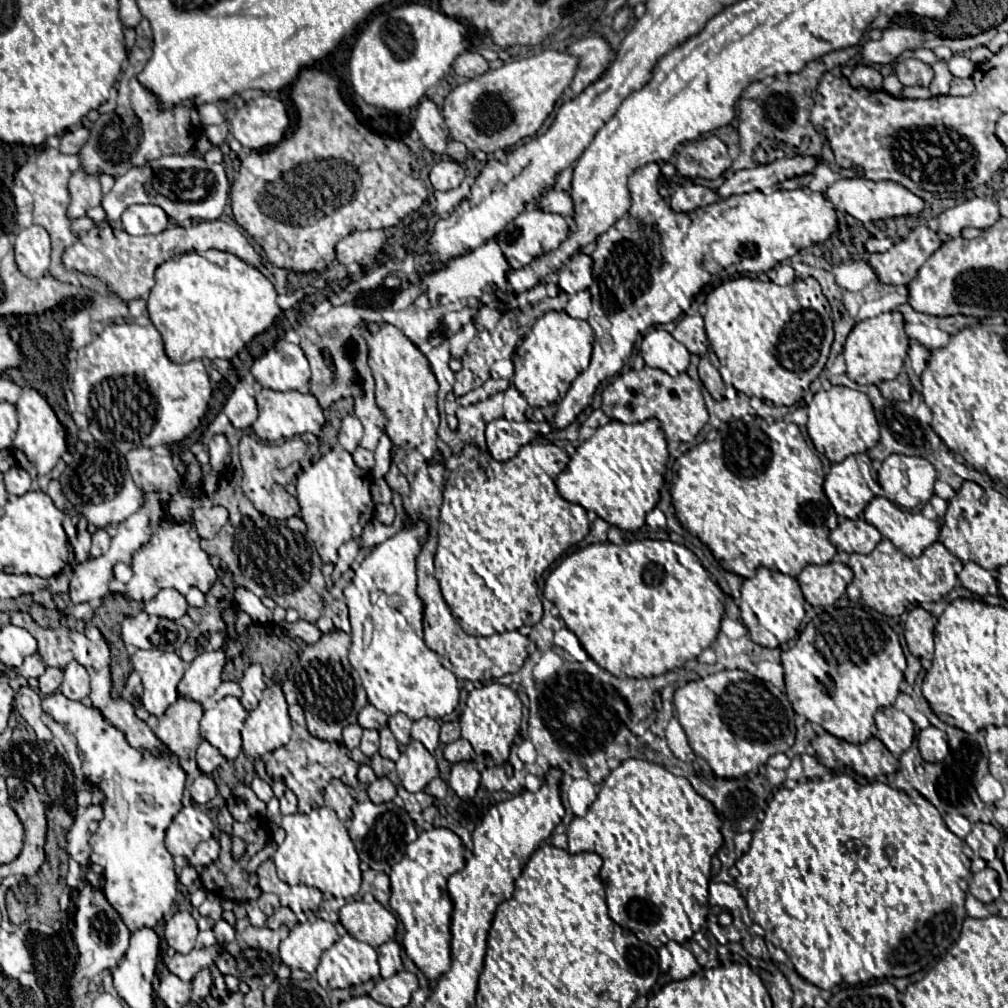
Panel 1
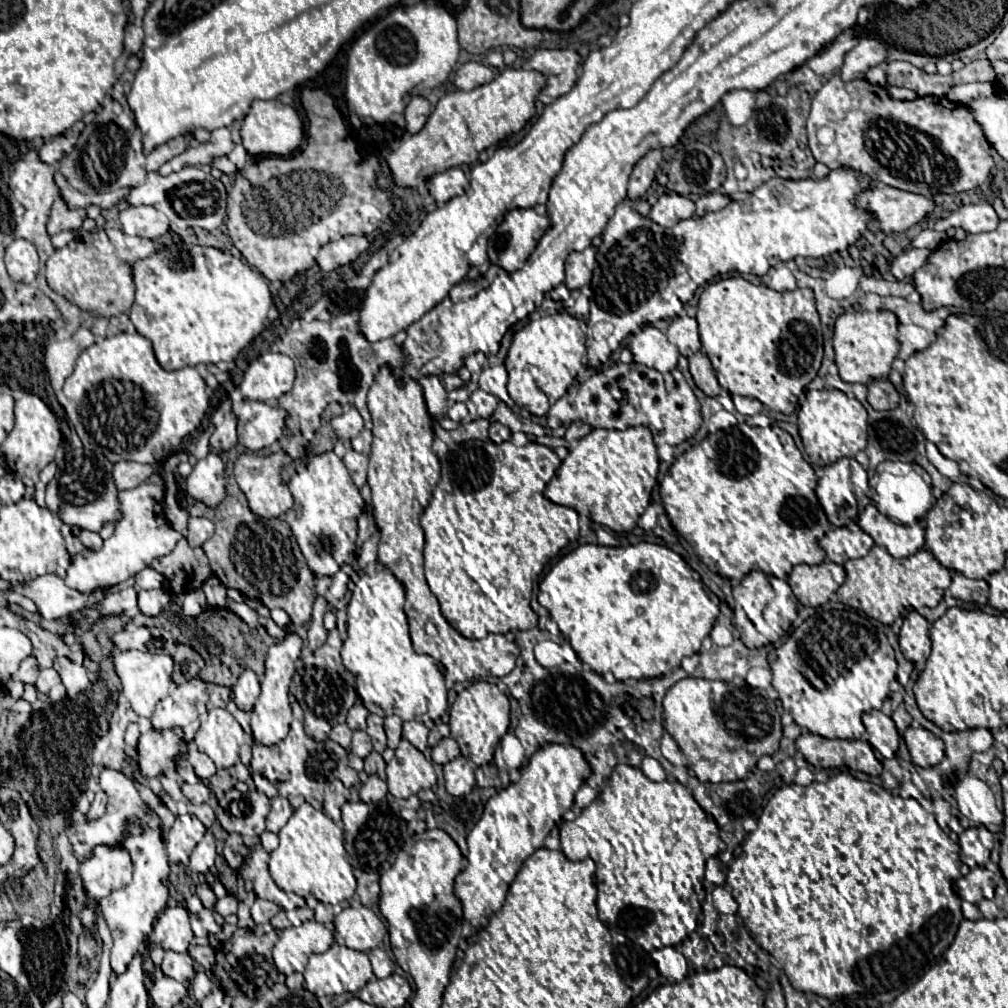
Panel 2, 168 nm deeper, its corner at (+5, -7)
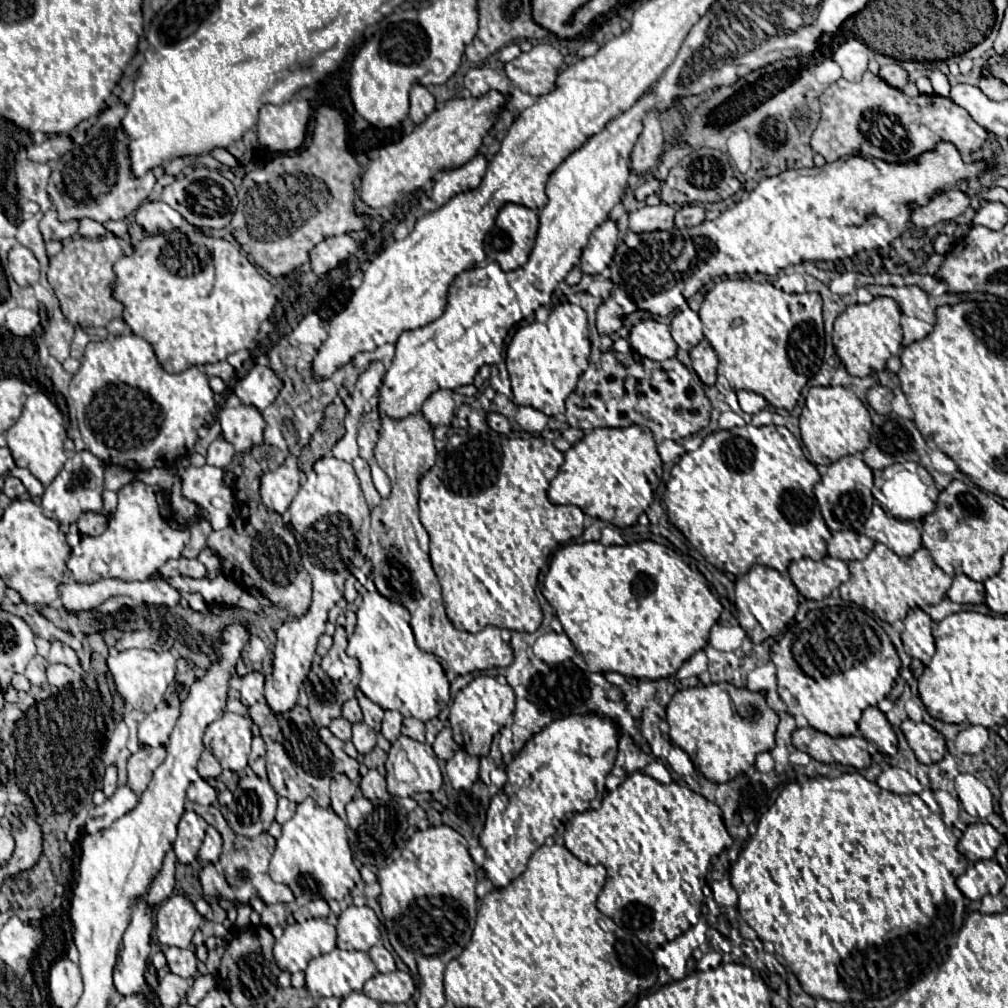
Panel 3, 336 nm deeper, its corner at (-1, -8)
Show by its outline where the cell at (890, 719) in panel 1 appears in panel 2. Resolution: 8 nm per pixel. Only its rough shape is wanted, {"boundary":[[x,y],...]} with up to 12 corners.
{"boundary":[[881,710],[863,714],[869,744],[893,758],[899,734]]}

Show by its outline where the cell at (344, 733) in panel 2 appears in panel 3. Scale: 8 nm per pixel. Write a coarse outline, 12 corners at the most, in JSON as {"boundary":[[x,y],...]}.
{"boundary":[[333,719],[329,731],[341,741],[351,741],[351,723]]}

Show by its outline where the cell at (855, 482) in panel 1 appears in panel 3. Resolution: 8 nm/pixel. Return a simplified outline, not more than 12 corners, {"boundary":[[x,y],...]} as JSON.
{"boundary":[[858,456],[831,463],[815,485],[831,531],[863,531],[873,471]]}

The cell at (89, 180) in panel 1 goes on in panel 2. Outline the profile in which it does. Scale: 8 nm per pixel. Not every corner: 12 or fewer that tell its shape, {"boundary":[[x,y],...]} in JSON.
{"boundary":[[57,198],[49,212],[47,232],[79,230],[85,210],[67,210]]}

